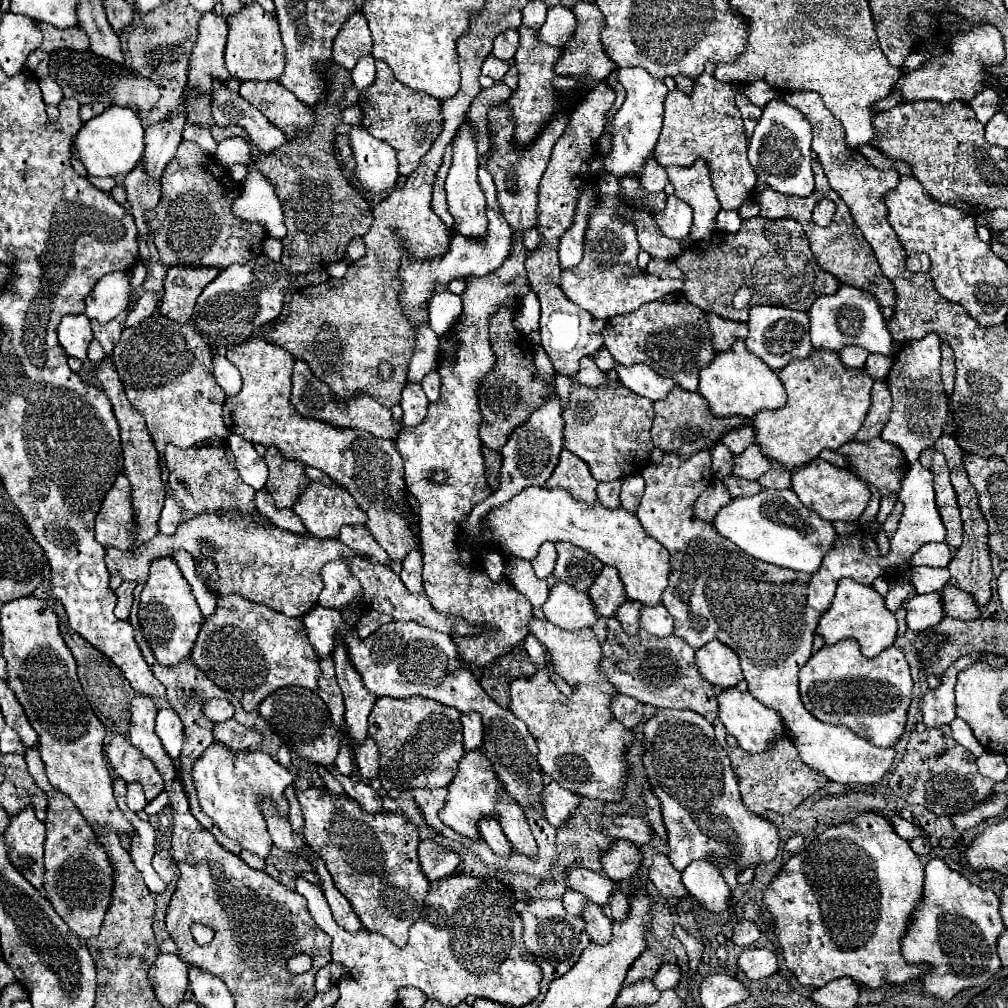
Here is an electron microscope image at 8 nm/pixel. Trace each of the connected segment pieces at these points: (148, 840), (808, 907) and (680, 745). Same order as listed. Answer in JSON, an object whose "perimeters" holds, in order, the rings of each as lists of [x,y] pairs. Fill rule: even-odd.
{"perimeters":[[[[122,778],[114,780],[114,796],[118,802],[118,808],[128,818],[130,824],[134,824],[134,834],[130,838],[130,858],[134,866],[144,876],[144,882],[152,894],[162,894],[166,890],[166,884],[156,876],[156,870],[152,868],[152,856],[156,854],[156,834],[150,822],[140,820],[128,806],[126,806],[126,782]]],[[[866,812],[866,814],[860,814],[854,822],[848,822],[844,826],[834,826],[830,828],[826,834],[820,834],[816,836],[810,844],[806,844],[798,854],[794,854],[774,876],[772,884],[766,888],[764,896],[762,896],[762,906],[760,910],[766,912],[770,916],[770,922],[772,922],[772,932],[776,934],[776,940],[778,940],[778,946],[782,950],[782,958],[786,960],[786,968],[798,978],[800,984],[804,986],[814,986],[814,988],[820,988],[824,984],[828,984],[830,980],[836,980],[836,978],[852,978],[858,986],[868,986],[868,988],[880,988],[884,986],[886,982],[888,984],[906,984],[906,982],[912,982],[912,980],[920,980],[920,976],[924,976],[928,970],[930,970],[930,964],[922,962],[922,964],[908,964],[906,960],[902,960],[902,952],[900,952],[900,940],[904,938],[906,934],[906,928],[910,924],[910,918],[912,918],[912,912],[916,910],[916,906],[920,904],[922,900],[922,880],[924,880],[924,866],[922,862],[918,860],[918,856],[912,852],[908,840],[900,838],[892,824],[880,816],[880,814],[874,814],[874,812]]],[[[654,710],[654,714],[644,722],[644,752],[642,762],[646,768],[648,782],[654,796],[660,800],[660,812],[668,834],[668,860],[680,872],[694,860],[708,860],[708,856],[722,856],[736,860],[738,868],[744,870],[750,864],[762,864],[776,858],[780,836],[778,828],[750,812],[738,790],[738,776],[732,770],[732,764],[724,748],[714,738],[714,726],[700,714],[692,710]]]]}

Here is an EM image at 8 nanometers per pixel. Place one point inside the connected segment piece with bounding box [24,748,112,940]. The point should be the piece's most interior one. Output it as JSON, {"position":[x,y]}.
{"position":[78,882]}

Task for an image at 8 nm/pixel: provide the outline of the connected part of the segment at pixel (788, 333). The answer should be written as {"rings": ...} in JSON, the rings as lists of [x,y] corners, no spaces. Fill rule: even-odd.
{"rings":[[[754,306],[750,308],[750,320],[748,324],[748,336],[746,346],[750,352],[754,352],[758,358],[762,358],[772,370],[784,368],[792,358],[808,358],[812,352],[810,336],[808,336],[808,314],[782,308],[782,306]]]}

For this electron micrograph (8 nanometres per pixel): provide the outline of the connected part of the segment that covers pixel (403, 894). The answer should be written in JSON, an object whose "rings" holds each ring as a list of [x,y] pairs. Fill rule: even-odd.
{"rings":[[[310,786],[308,790],[296,788],[296,798],[304,814],[302,834],[304,834],[306,846],[314,850],[320,858],[324,858],[336,888],[346,896],[352,910],[360,918],[362,926],[370,932],[388,936],[398,948],[404,948],[408,942],[408,928],[418,920],[420,910],[424,906],[424,898],[430,888],[430,882],[422,874],[420,860],[418,860],[420,836],[416,826],[402,812],[382,810],[378,814],[370,814],[370,812],[364,812],[356,804],[356,800],[348,798],[346,794],[336,796],[336,794],[330,794],[328,790],[320,790],[314,786]]]}

